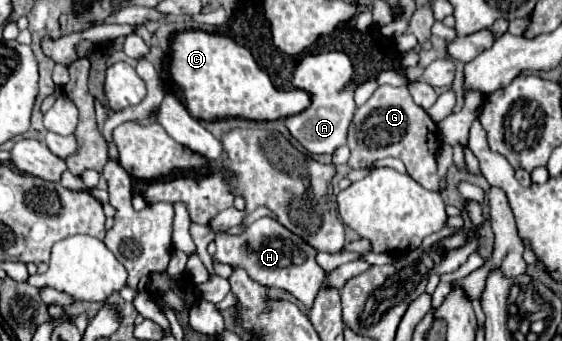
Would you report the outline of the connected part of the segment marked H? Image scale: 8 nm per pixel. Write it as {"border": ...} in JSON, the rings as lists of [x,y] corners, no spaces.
{"border":[[[270,216],[256,220],[250,228],[246,228],[242,234],[226,234],[216,232],[216,252],[212,254],[214,264],[228,264],[232,268],[242,268],[248,272],[248,276],[266,286],[266,288],[282,288],[296,296],[304,306],[312,306],[326,272],[316,262],[316,248],[306,244],[300,236],[286,230],[280,222],[272,220]]]}

